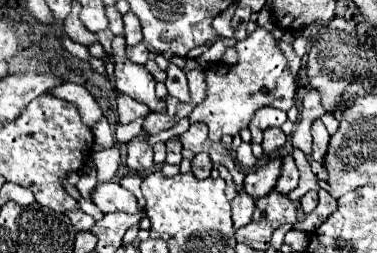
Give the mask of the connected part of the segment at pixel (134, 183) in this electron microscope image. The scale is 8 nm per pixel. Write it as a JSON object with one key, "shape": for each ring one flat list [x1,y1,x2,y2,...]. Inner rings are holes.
{"shape":[[131,172,131,174,123,176,123,178,119,180,119,184,121,184,125,190,133,192,133,196,141,196,141,210,143,210,143,208,145,208,145,198,143,198,143,194,141,194,141,190,139,190,141,180,143,180,143,174,141,174,141,172]]}

